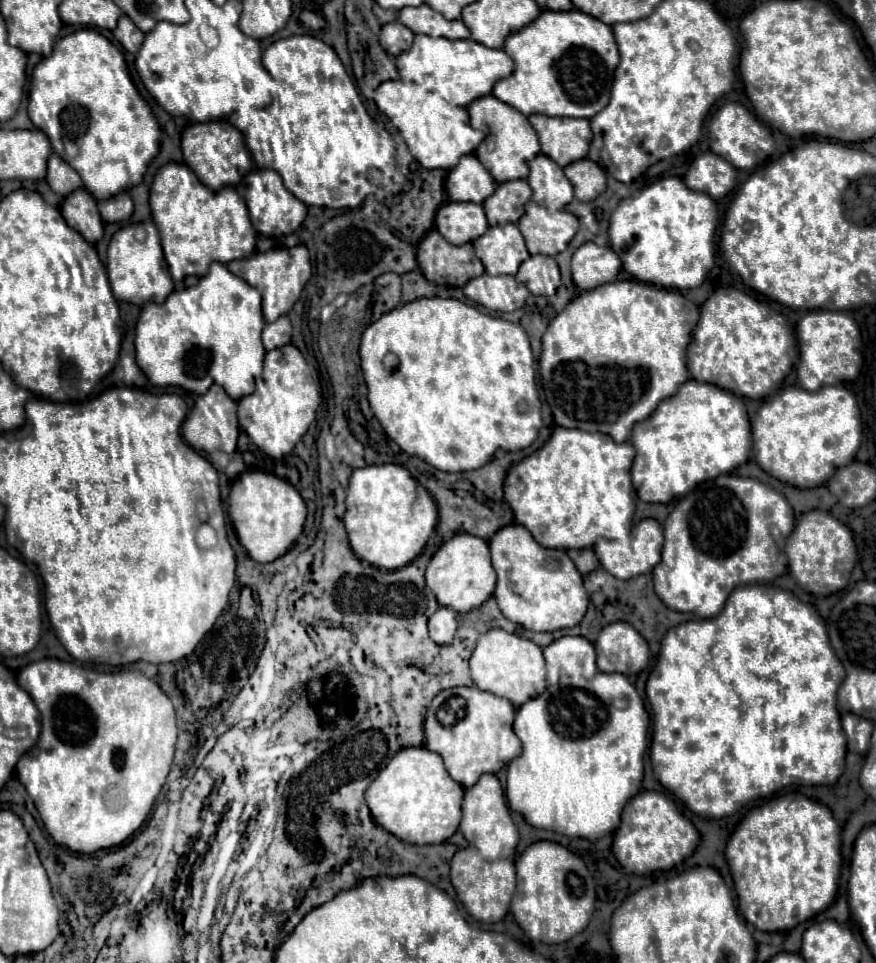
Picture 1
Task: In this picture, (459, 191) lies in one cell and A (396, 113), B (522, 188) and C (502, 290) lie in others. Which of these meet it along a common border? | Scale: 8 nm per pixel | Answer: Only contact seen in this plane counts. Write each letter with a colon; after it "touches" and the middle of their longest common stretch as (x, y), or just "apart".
A: touches (459, 160)
B: touches (489, 194)
C: apart

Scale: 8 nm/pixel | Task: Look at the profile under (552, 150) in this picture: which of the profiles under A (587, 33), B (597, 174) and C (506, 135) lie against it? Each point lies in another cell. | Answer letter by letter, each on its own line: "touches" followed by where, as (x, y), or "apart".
A: touches (559, 116)
B: touches (574, 160)
C: touches (534, 132)

